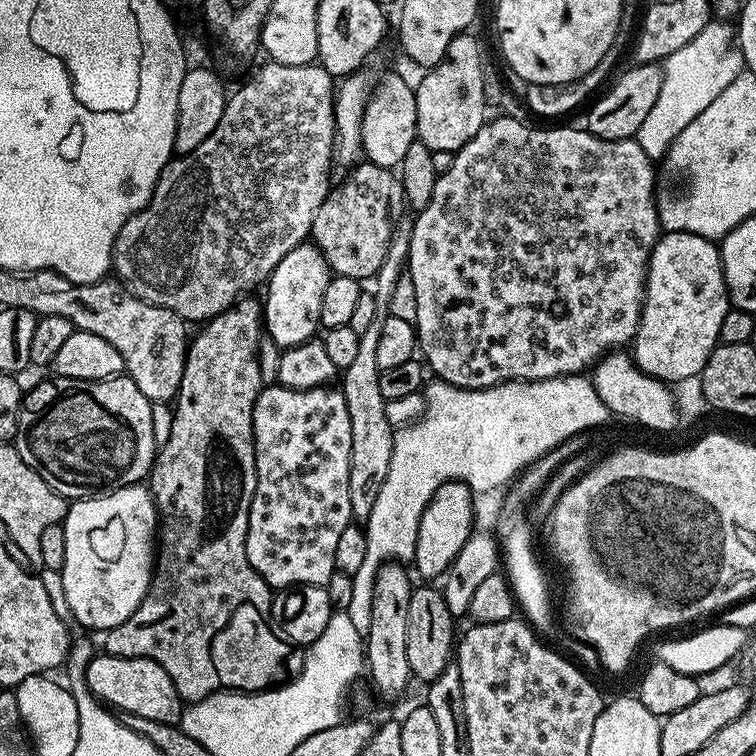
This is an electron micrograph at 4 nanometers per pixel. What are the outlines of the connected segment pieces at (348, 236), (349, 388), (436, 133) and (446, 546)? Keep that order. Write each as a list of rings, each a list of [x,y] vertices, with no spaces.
[[[359,163],[340,185],[329,191],[328,197],[314,214],[311,243],[319,248],[328,267],[337,276],[371,281],[390,250],[400,211],[405,211],[404,191],[397,173],[377,164]]]
[[[380,320],[370,322],[366,331],[360,333],[358,351],[356,359],[352,365],[346,366],[342,370],[342,391],[346,398],[346,410],[350,410],[350,510],[352,519],[356,522],[366,522],[370,518],[370,510],[374,510],[374,501],[382,491],[382,482],[386,482],[386,474],[390,474],[390,462],[392,461],[392,451],[394,450],[394,427],[386,420],[387,400],[382,398],[378,378],[380,377],[380,367],[374,358],[374,349],[378,346],[378,330]]]
[[[471,34],[455,36],[446,48],[445,56],[440,62],[423,73],[420,84],[415,85],[416,105],[418,106],[418,122],[416,123],[416,139],[425,144],[432,153],[446,150],[455,154],[478,130],[486,123],[486,107],[482,94],[482,64],[486,54],[480,49],[480,44]]]
[[[451,480],[438,488],[430,498],[426,510],[422,514],[422,522],[418,526],[418,546],[414,567],[424,576],[443,577],[448,567],[458,558],[458,550],[466,546],[466,538],[474,531],[472,525],[472,489],[460,480]]]

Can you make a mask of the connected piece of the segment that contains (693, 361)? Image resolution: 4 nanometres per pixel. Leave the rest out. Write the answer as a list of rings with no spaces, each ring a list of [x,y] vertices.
[[[664,232],[652,247],[648,259],[648,282],[644,286],[644,305],[640,325],[630,348],[630,355],[648,376],[656,380],[688,380],[699,377],[706,366],[706,358],[720,343],[722,318],[726,318],[730,301],[724,271],[720,261],[720,249],[713,241],[689,232]]]

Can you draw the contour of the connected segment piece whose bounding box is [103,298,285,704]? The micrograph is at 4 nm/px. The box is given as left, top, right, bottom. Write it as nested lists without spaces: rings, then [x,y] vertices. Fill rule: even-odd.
[[[241,298],[237,300],[222,314],[218,314],[213,320],[207,321],[201,327],[204,329],[197,336],[195,333],[191,337],[188,346],[188,357],[184,363],[184,373],[180,383],[180,395],[174,401],[170,438],[166,438],[166,442],[159,445],[156,459],[152,461],[152,471],[150,473],[150,481],[152,480],[150,491],[152,501],[156,503],[156,515],[158,517],[158,547],[154,553],[152,581],[148,587],[147,594],[144,595],[143,602],[138,606],[138,610],[134,610],[134,614],[130,614],[130,618],[126,618],[126,622],[109,628],[103,633],[103,651],[107,655],[121,656],[122,658],[146,658],[147,660],[158,662],[158,666],[162,666],[166,670],[166,674],[170,674],[181,701],[188,704],[193,704],[210,694],[225,690],[255,692],[267,689],[281,679],[281,677],[279,678],[280,671],[284,668],[285,641],[281,639],[273,625],[273,629],[268,625],[269,617],[272,616],[273,589],[269,588],[265,580],[256,573],[254,566],[250,566],[250,562],[246,558],[248,511],[250,510],[250,502],[254,498],[254,486],[256,485],[252,415],[254,414],[256,395],[260,393],[262,387],[260,358],[258,355],[262,339],[262,304],[259,299],[252,299]]]

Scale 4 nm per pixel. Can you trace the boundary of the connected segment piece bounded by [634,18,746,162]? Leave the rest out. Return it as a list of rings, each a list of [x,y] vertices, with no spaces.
[[[719,18],[713,19],[706,27],[682,50],[674,50],[662,62],[664,77],[662,78],[662,90],[658,90],[658,102],[654,102],[654,107],[650,110],[650,115],[638,126],[635,139],[642,150],[654,162],[665,159],[678,134],[738,78],[738,74],[745,71],[744,55],[738,35],[738,28],[735,23],[725,22]]]

